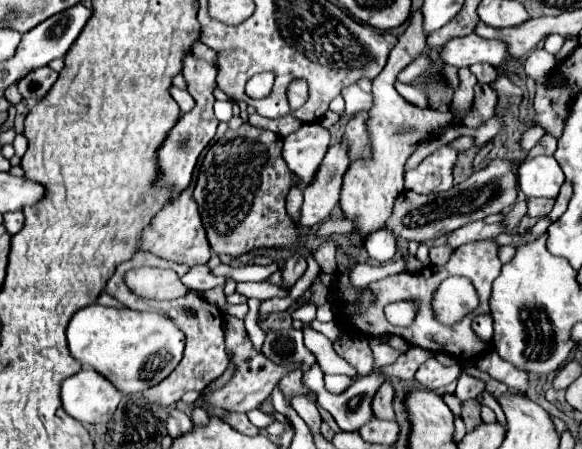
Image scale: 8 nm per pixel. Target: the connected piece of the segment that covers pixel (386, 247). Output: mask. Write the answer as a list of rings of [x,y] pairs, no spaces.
[[[378,230],[366,238],[364,248],[370,258],[378,262],[390,262],[396,254],[396,236],[390,230]]]

